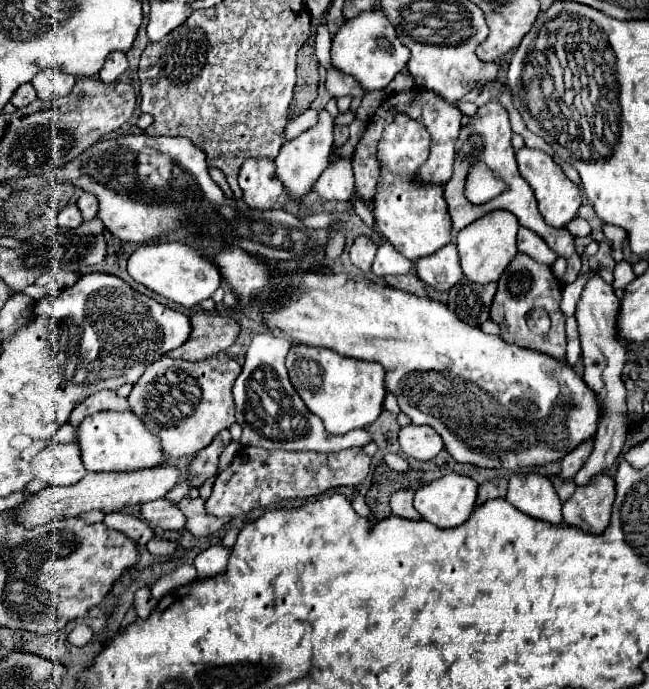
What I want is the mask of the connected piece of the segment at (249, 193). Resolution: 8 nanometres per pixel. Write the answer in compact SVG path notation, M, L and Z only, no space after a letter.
M249 159L239 171L243 201L255 211L269 211L283 193L283 183L275 175L275 165L269 159Z

